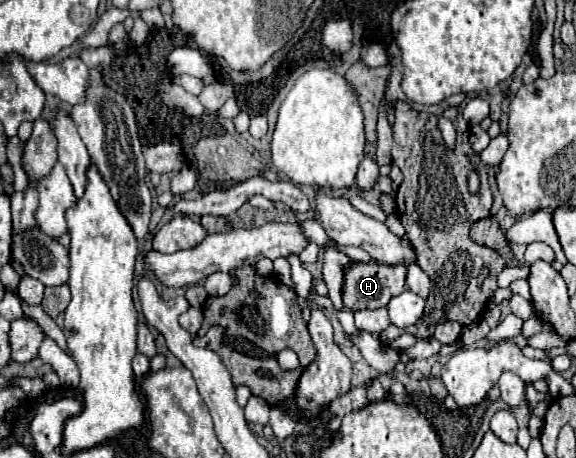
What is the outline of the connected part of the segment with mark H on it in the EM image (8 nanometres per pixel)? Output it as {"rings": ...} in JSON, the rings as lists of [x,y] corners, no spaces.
{"rings":[[[350,263],[346,265],[344,281],[344,307],[350,311],[386,307],[394,295],[404,291],[406,267],[404,265],[378,265],[378,263]]]}

